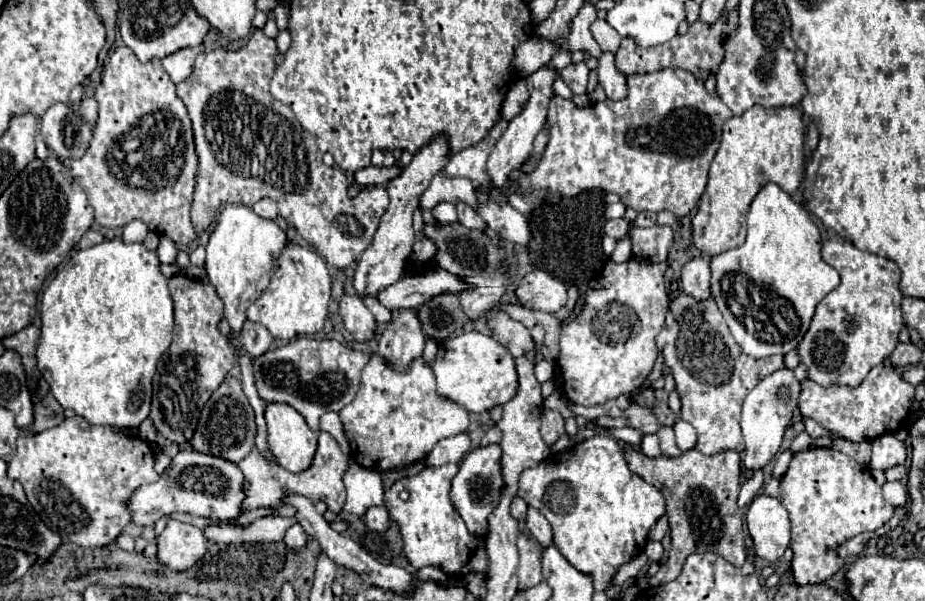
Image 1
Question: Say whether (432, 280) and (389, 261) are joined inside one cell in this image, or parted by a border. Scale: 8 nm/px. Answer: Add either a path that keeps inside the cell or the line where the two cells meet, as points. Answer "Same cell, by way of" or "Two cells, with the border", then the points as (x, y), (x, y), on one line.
Two cells, with the border (377, 298), (381, 291), (384, 291), (391, 285), (395, 285), (408, 272)

